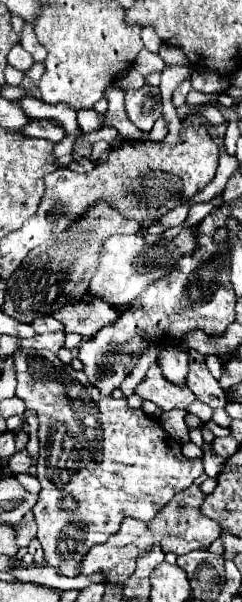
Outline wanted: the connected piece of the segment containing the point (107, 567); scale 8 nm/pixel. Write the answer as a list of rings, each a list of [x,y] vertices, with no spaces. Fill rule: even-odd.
[[[192,484],[186,492],[176,494],[168,502],[168,506],[158,512],[158,516],[152,522],[124,518],[120,524],[120,530],[116,534],[112,534],[108,538],[108,542],[90,548],[86,558],[82,558],[82,566],[78,566],[78,574],[84,574],[84,576],[100,574],[106,578],[104,586],[116,586],[116,584],[126,582],[126,578],[130,578],[130,574],[134,572],[136,560],[142,554],[146,554],[146,550],[150,550],[150,546],[154,546],[154,542],[158,542],[162,546],[164,554],[174,552],[176,556],[182,556],[190,550],[206,550],[216,538],[220,538],[222,532],[218,530],[218,524],[214,520],[200,514],[202,500],[204,500],[204,494],[200,492],[200,488],[196,484]]]

